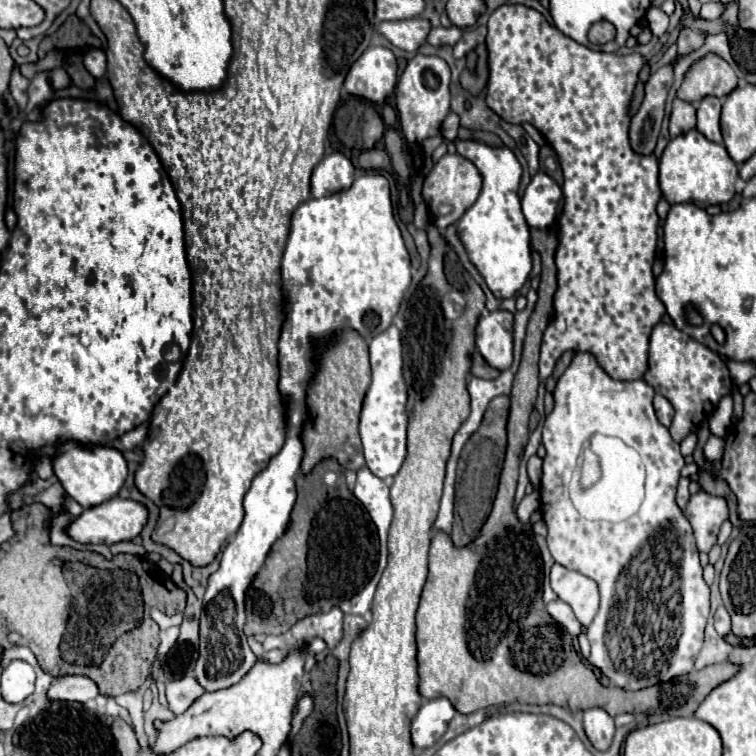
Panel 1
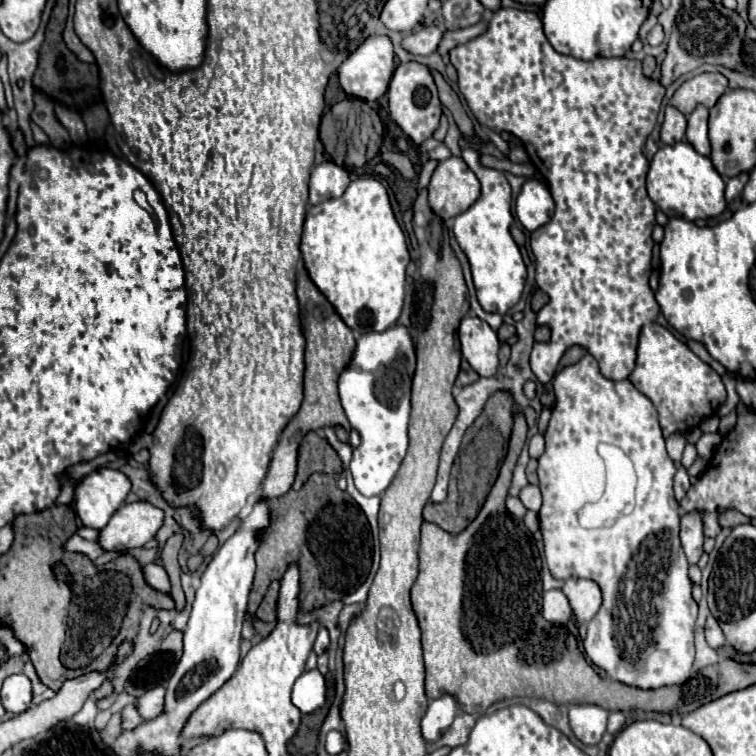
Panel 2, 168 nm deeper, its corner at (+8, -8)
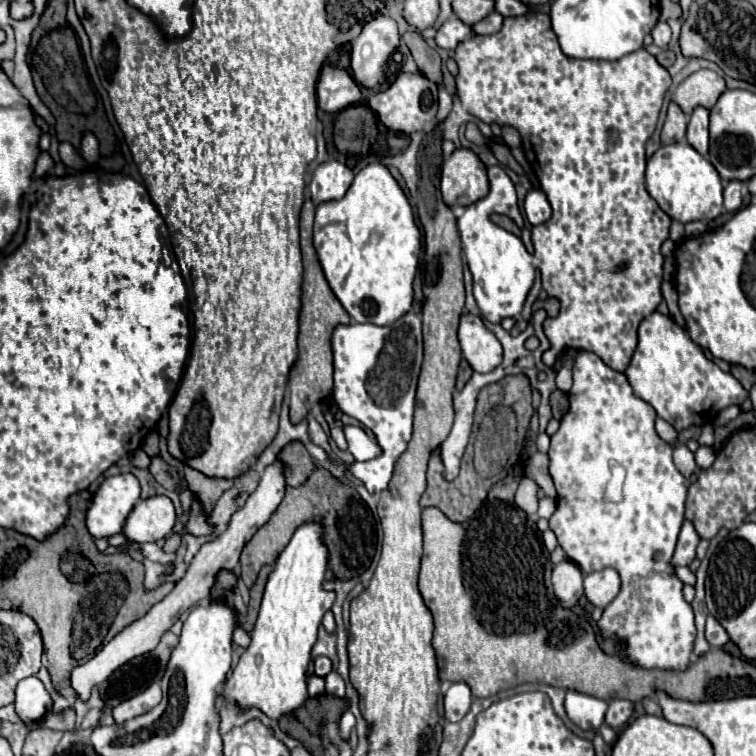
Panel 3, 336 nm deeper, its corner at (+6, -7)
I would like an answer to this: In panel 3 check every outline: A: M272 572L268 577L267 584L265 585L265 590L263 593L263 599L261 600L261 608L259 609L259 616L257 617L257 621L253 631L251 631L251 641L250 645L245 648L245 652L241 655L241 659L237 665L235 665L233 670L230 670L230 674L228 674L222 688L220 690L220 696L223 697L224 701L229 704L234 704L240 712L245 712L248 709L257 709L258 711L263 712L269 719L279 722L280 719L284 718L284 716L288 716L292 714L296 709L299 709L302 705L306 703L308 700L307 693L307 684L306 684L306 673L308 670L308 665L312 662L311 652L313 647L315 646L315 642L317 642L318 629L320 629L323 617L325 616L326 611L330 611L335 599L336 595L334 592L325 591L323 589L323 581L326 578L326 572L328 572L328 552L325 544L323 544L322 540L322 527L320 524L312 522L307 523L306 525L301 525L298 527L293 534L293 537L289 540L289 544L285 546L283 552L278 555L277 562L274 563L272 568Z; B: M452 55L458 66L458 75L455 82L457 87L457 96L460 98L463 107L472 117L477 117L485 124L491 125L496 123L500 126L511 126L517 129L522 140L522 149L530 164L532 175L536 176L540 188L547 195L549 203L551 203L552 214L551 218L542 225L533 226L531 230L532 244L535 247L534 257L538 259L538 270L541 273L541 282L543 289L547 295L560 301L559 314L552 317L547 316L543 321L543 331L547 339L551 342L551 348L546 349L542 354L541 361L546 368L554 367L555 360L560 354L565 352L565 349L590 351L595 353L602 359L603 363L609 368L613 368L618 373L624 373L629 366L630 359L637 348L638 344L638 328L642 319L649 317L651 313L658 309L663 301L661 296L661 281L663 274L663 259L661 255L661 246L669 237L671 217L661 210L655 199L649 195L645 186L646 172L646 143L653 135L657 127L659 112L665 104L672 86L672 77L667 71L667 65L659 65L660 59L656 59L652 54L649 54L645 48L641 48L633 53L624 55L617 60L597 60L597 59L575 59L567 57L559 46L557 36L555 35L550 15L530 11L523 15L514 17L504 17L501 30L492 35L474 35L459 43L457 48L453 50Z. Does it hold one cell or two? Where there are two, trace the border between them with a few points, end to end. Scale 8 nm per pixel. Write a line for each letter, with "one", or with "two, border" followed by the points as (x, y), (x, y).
A: one
B: one

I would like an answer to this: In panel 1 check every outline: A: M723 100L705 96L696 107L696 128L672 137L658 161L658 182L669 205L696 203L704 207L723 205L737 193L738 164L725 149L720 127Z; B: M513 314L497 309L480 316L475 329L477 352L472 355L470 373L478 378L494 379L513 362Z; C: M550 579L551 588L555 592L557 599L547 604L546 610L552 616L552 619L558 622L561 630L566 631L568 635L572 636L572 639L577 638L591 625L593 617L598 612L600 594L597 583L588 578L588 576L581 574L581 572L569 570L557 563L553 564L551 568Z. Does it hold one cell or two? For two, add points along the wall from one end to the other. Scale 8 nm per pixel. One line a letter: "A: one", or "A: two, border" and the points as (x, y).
A: two, border (695, 129), (698, 129), (708, 139), (723, 145)
B: two, border (477, 351), (489, 365), (500, 370)
C: two, border (557, 599), (561, 599), (570, 607), (583, 630)

